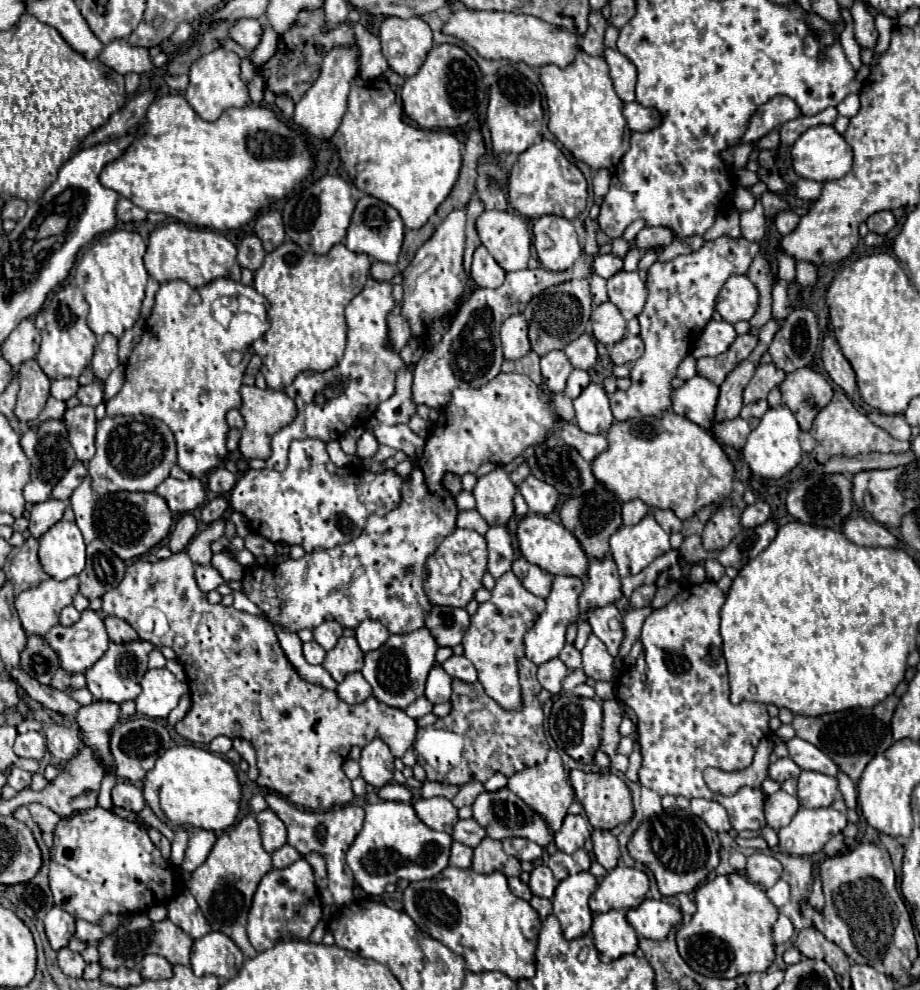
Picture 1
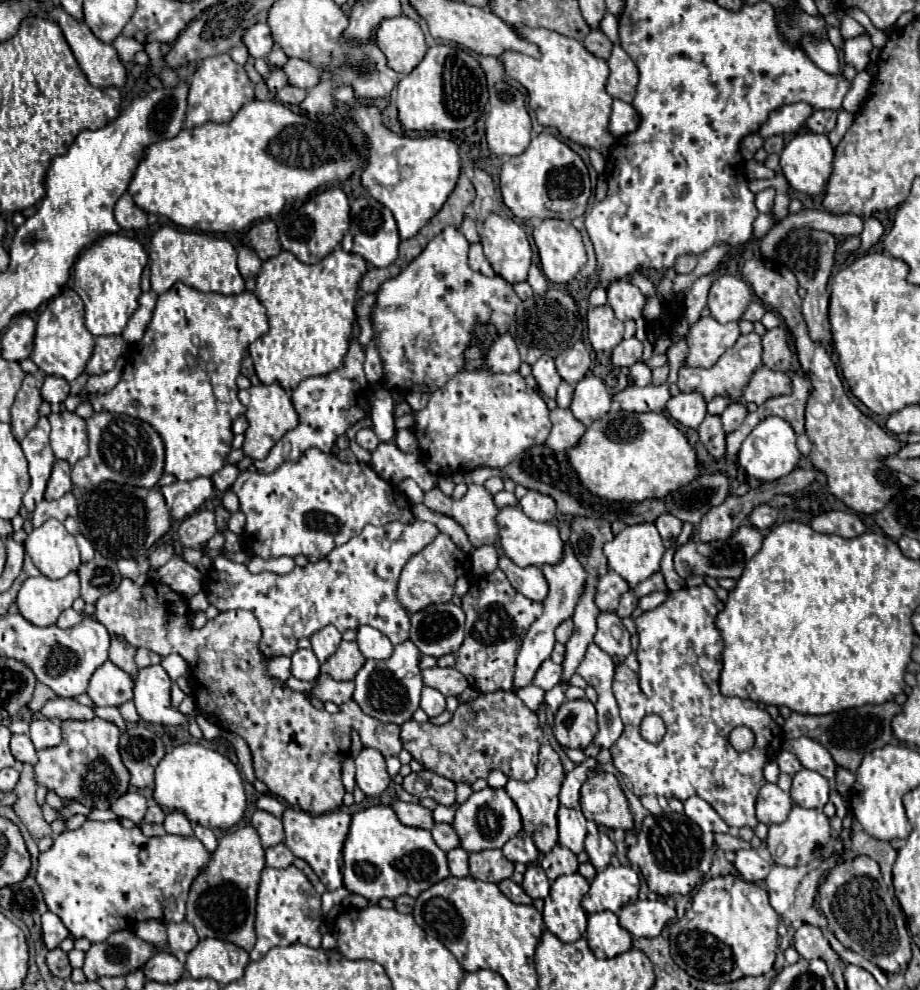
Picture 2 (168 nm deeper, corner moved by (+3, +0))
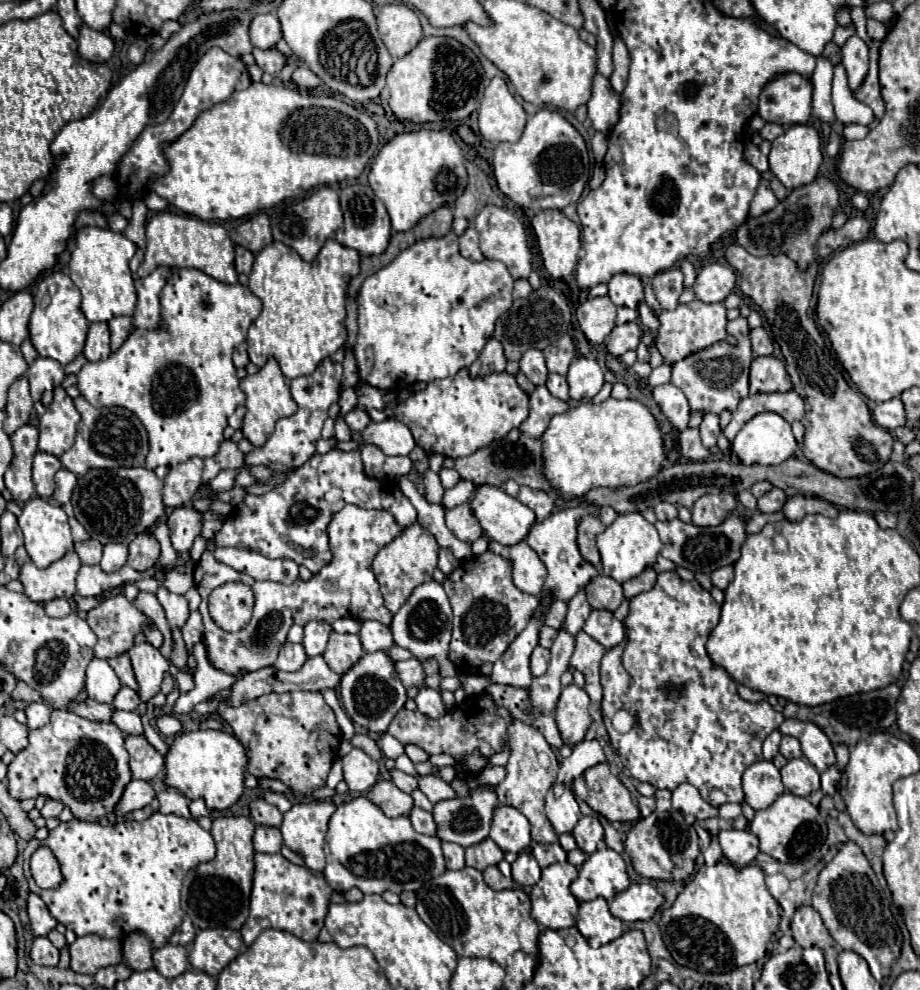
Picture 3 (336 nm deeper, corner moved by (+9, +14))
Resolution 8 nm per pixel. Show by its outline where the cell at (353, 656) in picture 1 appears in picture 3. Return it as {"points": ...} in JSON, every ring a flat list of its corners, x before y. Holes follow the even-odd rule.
{"points":[[331,632,323,658,333,672,343,676,351,668,351,664,355,664,355,660,359,660,359,656,363,656,363,654,365,654,365,650,363,650,357,634]]}

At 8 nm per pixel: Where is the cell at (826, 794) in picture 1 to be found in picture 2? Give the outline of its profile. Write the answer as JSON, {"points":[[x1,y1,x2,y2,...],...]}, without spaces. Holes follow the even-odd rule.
{"points":[[803,768,793,778,791,798,797,806,821,810,829,800,829,784,821,774]]}

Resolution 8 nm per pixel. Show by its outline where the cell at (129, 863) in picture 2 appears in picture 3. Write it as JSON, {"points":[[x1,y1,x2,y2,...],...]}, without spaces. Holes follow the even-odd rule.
{"points":[[155,812,147,820,141,822,127,820,119,824,101,824,101,822,73,818,53,828,45,840,33,838,27,844,23,856,25,856,25,876,31,892,41,896,51,916,55,916,57,922,71,928,77,936,85,936,85,934,127,936,133,930,141,930,151,938,153,948,159,948,169,940,171,932,181,924,185,916,180,903,181,884,185,874,191,868,195,868,199,862,209,862,215,858,215,842,211,834,203,830,195,820,187,820,177,814],[41,846,47,846,55,854,63,874,63,882,51,890,39,888,29,872,29,860,33,852]]}

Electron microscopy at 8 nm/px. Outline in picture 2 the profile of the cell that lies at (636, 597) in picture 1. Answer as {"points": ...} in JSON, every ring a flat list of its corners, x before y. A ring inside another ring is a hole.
{"points":[[625,592,619,598,619,606,617,606,615,612,617,612,619,618,625,618,625,616,629,616,635,610,635,606,637,606,637,596,633,592]]}

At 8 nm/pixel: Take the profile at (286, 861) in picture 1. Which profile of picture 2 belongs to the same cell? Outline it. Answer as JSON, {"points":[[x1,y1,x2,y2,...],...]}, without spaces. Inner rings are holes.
{"points":[[277,844,265,850,265,864,271,868,287,868,295,860,293,852,285,844]]}

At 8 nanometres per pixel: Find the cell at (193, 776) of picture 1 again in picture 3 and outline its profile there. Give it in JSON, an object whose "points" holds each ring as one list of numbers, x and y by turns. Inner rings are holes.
{"points":[[195,730,179,734,165,756,165,784,179,790,185,798,203,798,209,810,225,810,243,794,243,772,247,766,245,748,227,732]]}

